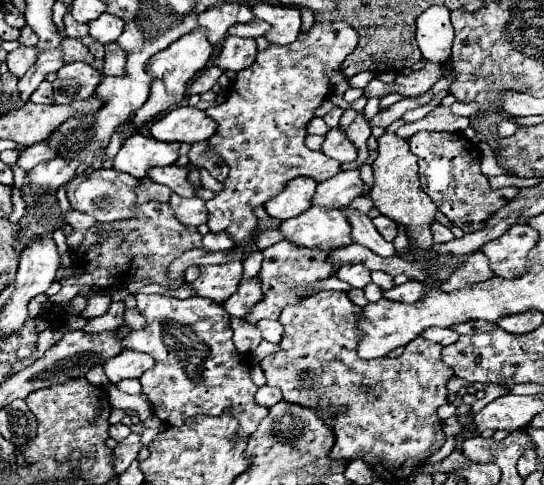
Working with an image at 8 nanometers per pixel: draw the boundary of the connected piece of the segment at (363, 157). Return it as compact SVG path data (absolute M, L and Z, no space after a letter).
M359 114L354 122L345 130L351 142L355 147L360 147L359 156L351 163L345 163L340 166L342 170L356 169L364 163L369 157L366 141L371 135L369 123Z

